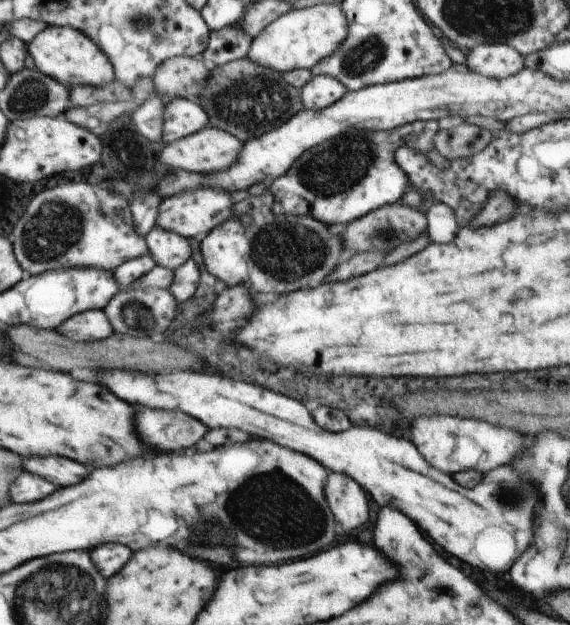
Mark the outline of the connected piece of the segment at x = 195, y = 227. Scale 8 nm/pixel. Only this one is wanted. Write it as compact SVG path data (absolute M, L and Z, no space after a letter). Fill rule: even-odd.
M188 189L188 191L182 191L178 195L172 195L172 197L161 200L156 225L190 240L194 239L196 235L206 235L214 227L226 223L233 216L232 207L231 195L222 189Z

